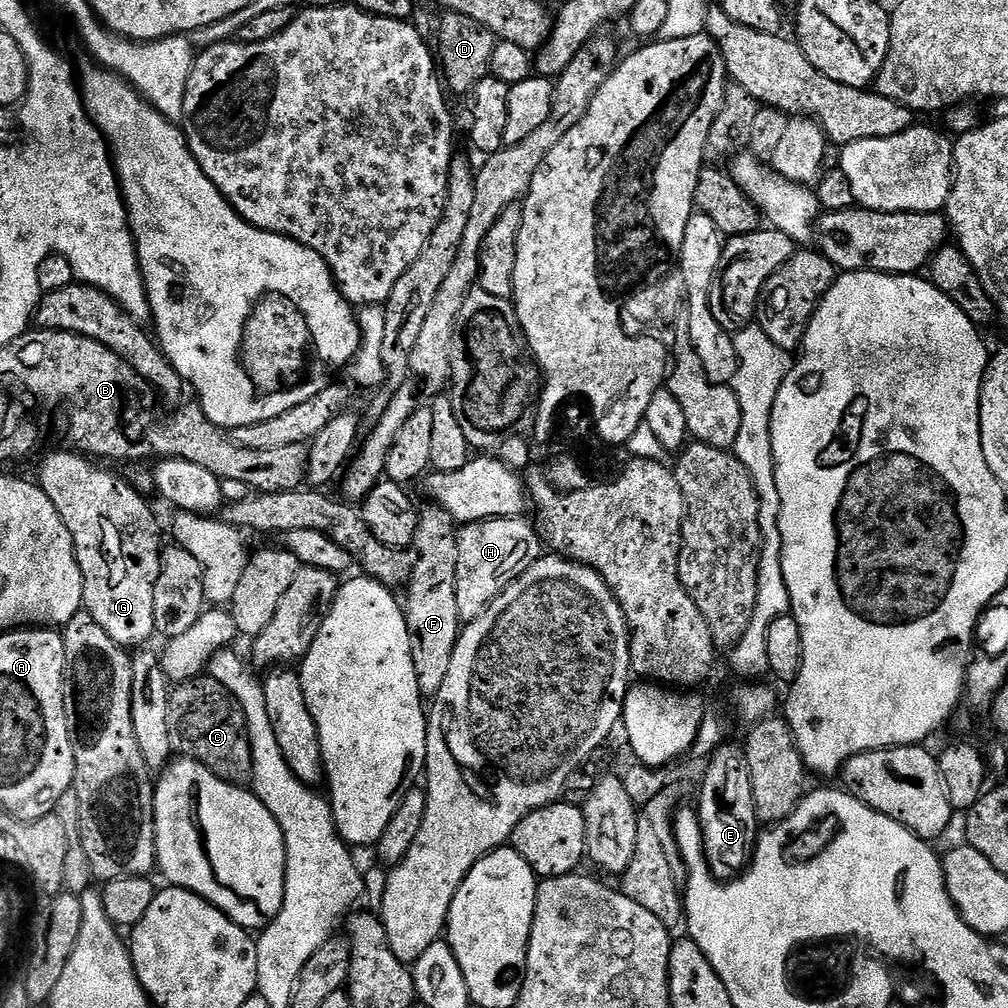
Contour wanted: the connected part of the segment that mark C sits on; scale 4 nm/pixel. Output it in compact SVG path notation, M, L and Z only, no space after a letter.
M201 674L195 680L177 683L171 689L170 738L172 747L181 757L196 760L227 784L247 785L252 778L252 751L246 714L214 677Z

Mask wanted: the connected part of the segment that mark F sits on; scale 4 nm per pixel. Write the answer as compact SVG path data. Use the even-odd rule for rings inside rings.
M428 506L420 512L420 521L416 537L412 543L414 559L412 561L412 576L406 585L408 601L403 601L404 617L410 634L410 654L414 658L414 674L418 678L418 690L421 697L434 698L438 690L442 690L442 682L446 682L446 673L450 671L450 658L454 658L454 646L462 631L462 621L458 614L458 542L456 534L458 525L452 516L441 508Z

